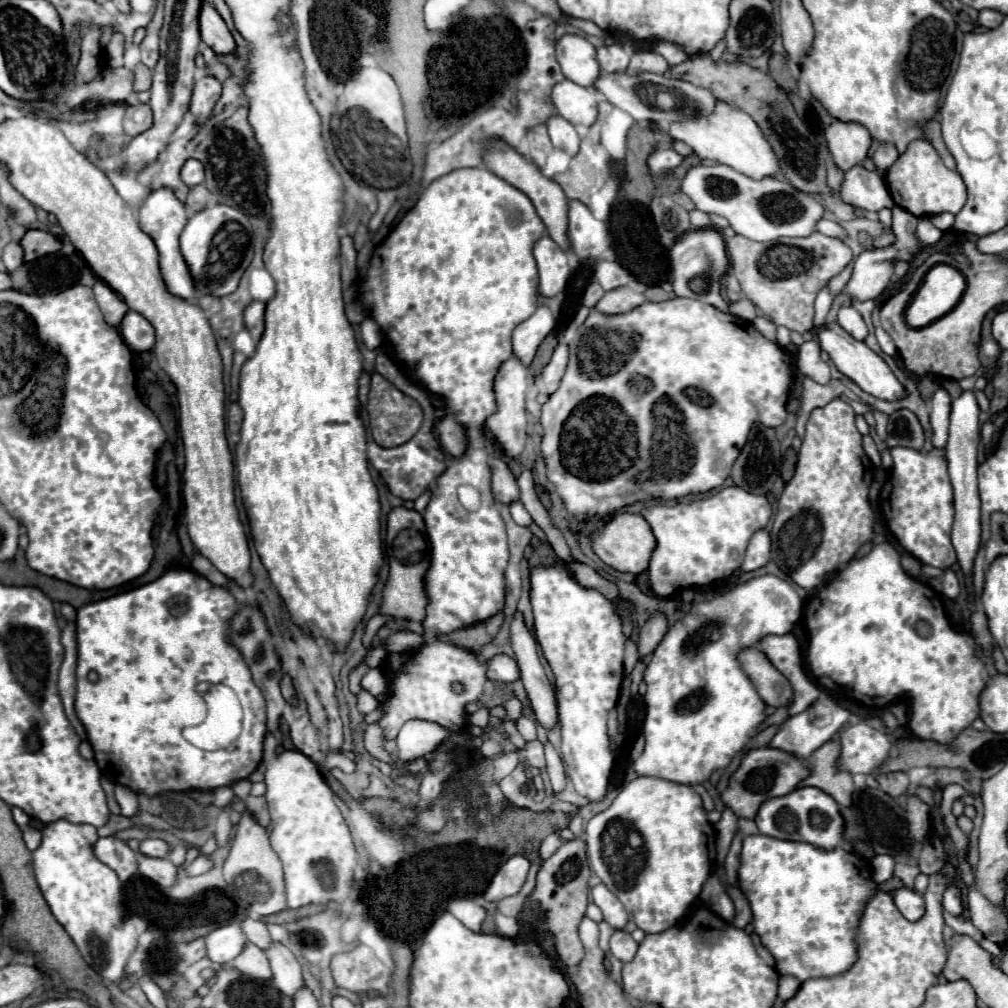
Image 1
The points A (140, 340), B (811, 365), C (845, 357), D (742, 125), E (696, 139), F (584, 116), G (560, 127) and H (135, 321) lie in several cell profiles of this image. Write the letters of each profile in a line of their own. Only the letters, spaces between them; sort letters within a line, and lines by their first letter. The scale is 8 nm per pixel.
A H
B
C
D E
F
G

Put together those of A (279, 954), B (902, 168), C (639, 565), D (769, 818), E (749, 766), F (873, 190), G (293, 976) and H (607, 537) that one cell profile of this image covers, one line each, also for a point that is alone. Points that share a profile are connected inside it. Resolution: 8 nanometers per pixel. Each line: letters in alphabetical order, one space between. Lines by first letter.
A G
B
C H
D
E
F

